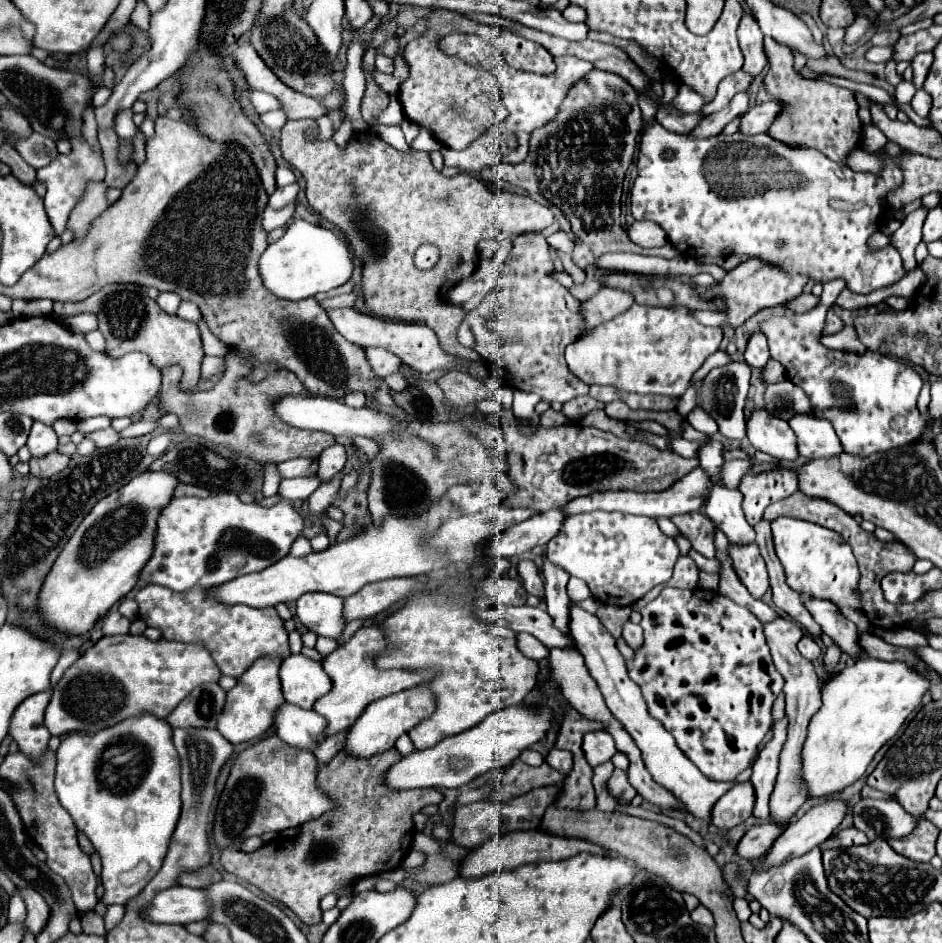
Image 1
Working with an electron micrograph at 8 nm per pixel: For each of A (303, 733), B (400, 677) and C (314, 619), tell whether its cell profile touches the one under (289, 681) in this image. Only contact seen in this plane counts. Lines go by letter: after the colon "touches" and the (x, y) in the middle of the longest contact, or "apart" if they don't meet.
A: touches (297, 706)
B: touches (329, 689)
C: apart

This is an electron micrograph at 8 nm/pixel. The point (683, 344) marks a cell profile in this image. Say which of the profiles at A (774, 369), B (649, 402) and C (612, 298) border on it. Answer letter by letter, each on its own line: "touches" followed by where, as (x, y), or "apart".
A: apart
B: touches (651, 393)
C: touches (613, 317)

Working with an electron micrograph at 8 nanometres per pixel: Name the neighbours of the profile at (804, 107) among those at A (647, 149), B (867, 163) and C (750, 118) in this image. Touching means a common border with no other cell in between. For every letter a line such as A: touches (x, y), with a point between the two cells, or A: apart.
A: touches (807, 146)
B: touches (848, 152)
C: touches (779, 113)

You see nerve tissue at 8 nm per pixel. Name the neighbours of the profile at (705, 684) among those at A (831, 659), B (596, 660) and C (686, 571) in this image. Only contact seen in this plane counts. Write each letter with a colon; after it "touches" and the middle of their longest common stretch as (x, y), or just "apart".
A: apart
B: touches (669, 731)
C: touches (684, 588)

